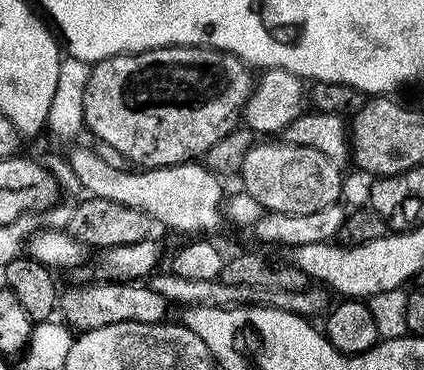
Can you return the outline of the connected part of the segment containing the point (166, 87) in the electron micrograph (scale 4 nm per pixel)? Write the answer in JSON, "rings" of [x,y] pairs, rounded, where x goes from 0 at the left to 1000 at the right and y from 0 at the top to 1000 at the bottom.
{"rings":[[[403,122],[387,132],[344,132],[337,143],[285,143],[233,165],[215,184],[191,281],[193,324],[200,346],[224,359],[222,370],[229,378],[274,397],[274,405],[297,424],[300,438],[316,443],[318,435],[318,449],[370,457],[377,446],[427,446],[432,435],[474,427],[505,386],[514,386],[540,357],[564,343],[571,292],[580,286],[580,273],[590,265],[590,243],[597,241],[599,222],[592,178],[568,165],[557,149],[526,143],[521,132],[491,132],[474,122]]]}

